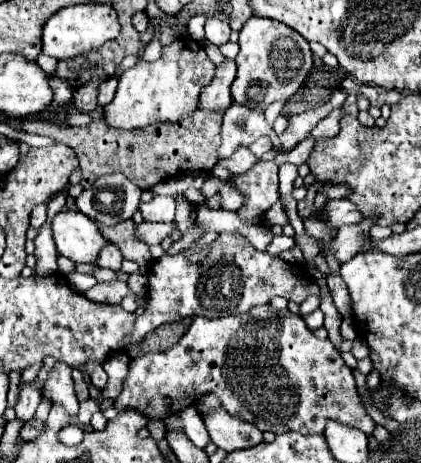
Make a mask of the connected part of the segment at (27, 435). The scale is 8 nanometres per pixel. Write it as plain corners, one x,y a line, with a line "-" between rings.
43,397
33,419
26,423
20,430
19,437
23,439
23,441
31,441
40,434
40,431
45,425
51,406
51,400

